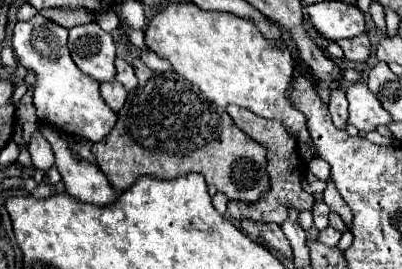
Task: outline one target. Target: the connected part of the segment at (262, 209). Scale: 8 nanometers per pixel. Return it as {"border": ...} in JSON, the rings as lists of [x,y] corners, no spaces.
{"border":[[[229,105],[227,113],[235,121],[235,125],[249,135],[253,141],[261,143],[267,149],[267,173],[271,173],[271,189],[255,203],[241,203],[241,201],[229,201],[227,203],[227,213],[233,219],[253,219],[253,221],[263,221],[263,223],[285,223],[289,219],[289,207],[295,207],[297,211],[311,211],[313,209],[313,197],[303,191],[301,187],[301,157],[297,153],[297,143],[295,139],[285,131],[285,127],[275,121],[275,119],[263,119],[257,117],[253,111],[247,111],[245,107],[235,107]]]}

